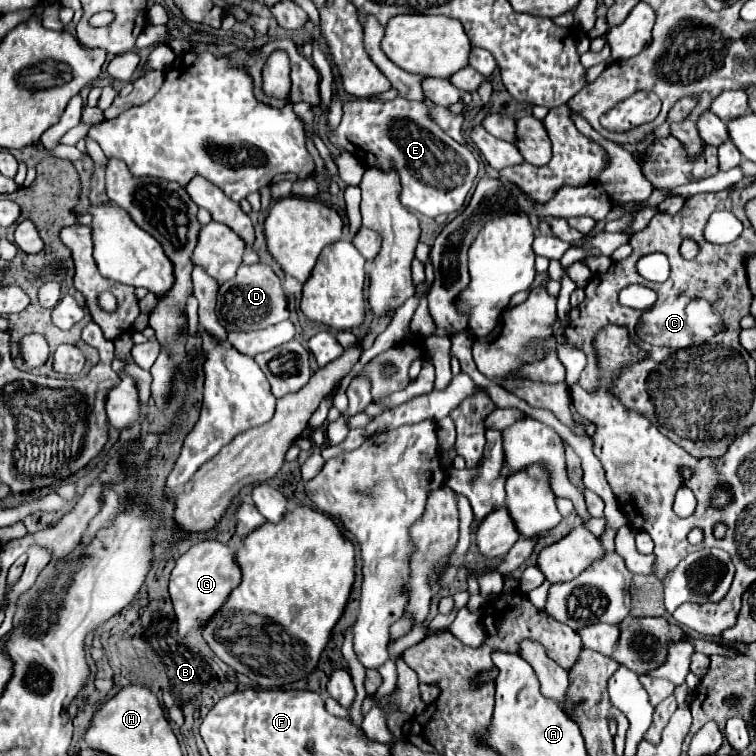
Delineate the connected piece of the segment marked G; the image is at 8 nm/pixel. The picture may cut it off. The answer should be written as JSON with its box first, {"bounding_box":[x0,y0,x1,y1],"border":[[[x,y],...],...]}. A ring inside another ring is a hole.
{"bounding_box":[169,541,241,635],"border":[[[201,541],[193,545],[185,555],[181,555],[171,571],[169,579],[169,595],[177,615],[179,635],[199,633],[205,623],[221,609],[221,603],[229,597],[229,593],[239,585],[241,569],[235,561],[235,551],[219,541]]]}

